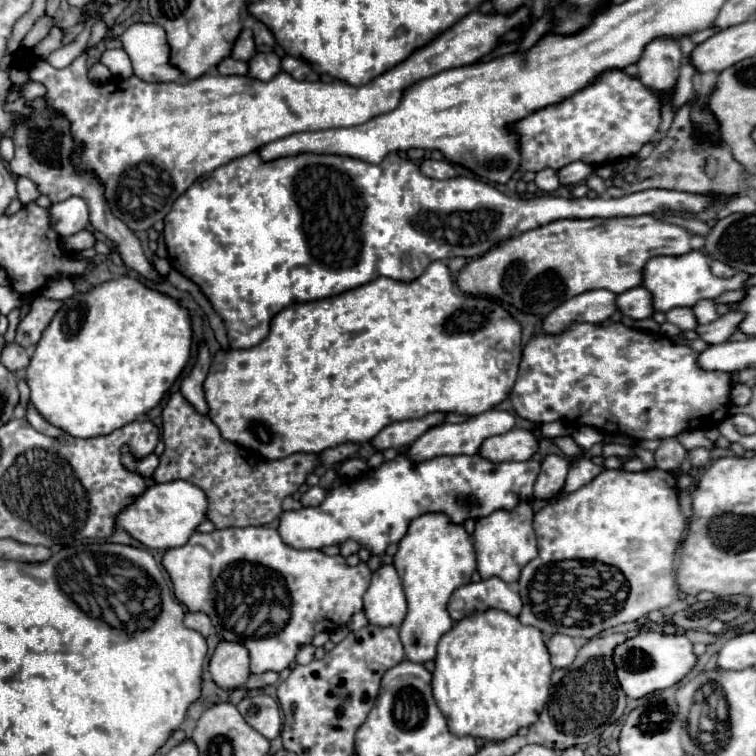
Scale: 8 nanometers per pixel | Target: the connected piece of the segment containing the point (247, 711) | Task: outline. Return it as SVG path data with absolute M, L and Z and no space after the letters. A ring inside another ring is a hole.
M257 693L257 695L249 695L249 697L241 699L237 703L237 709L243 715L243 719L255 731L259 731L263 737L275 739L279 735L279 731L281 731L281 711L279 711L277 699L273 699L265 693Z

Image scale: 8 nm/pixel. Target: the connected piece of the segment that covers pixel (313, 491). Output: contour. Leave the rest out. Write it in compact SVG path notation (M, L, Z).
M317 485L317 487L309 487L309 489L301 495L301 503L307 505L307 507L309 507L309 505L311 505L311 507L317 507L317 505L323 503L325 495L327 495L327 491L321 489L319 485Z

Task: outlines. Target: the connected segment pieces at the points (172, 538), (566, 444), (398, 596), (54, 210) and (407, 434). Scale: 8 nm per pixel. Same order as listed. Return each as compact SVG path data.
M189 481L157 483L149 485L133 503L123 507L115 517L115 525L125 529L133 539L137 539L147 549L165 551L187 543L187 539L195 533L195 527L205 519L205 509L205 493Z
M555 437L551 439L567 457L575 457L575 455L581 455L581 449L575 445L575 441L571 437Z
M381 565L373 577L367 593L363 595L365 615L369 623L381 627L399 627L407 615L407 603L401 579L393 565Z
M69 197L67 201L55 203L47 213L51 217L51 229L55 229L59 237L71 237L89 227L87 205L81 197Z
M429 413L421 419L411 419L411 421L399 421L387 425L371 443L375 449L399 449L405 445L411 445L417 437L421 437L427 429L437 427L445 421L445 413Z

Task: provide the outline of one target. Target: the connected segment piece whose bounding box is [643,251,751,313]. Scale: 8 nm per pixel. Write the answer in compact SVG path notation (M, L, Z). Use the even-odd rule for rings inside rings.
M691 251L679 257L651 257L643 267L643 287L653 295L653 309L667 313L673 307L693 307L699 299L715 299L725 291L745 289L749 273L735 273L735 277L721 279L709 271L709 259L701 251Z

